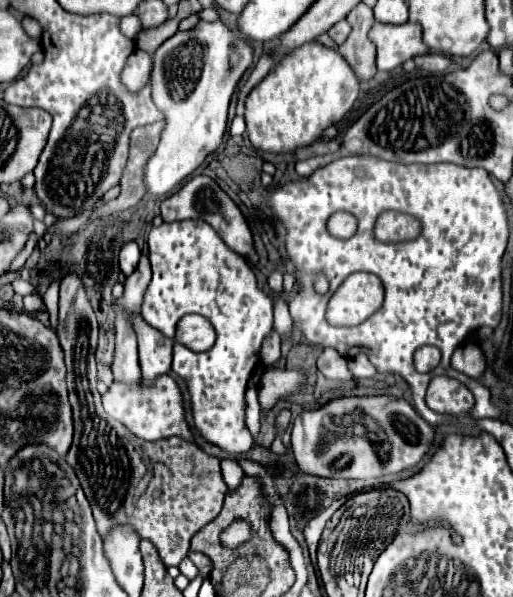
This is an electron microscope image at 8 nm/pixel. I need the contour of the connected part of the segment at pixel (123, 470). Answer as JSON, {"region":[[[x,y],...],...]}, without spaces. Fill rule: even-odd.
{"region":[[[69,272],[61,282],[57,334],[59,334],[61,348],[65,352],[67,390],[69,390],[69,402],[73,406],[73,418],[75,418],[75,436],[65,460],[77,472],[81,488],[93,508],[99,534],[105,536],[115,524],[131,524],[141,538],[151,540],[157,546],[157,550],[163,550],[165,566],[179,566],[179,562],[189,554],[189,538],[193,538],[195,532],[199,532],[221,512],[223,498],[229,492],[221,476],[219,458],[209,456],[197,444],[175,436],[155,442],[141,440],[133,436],[133,432],[129,432],[121,422],[105,414],[101,406],[101,394],[97,392],[97,368],[95,368],[99,324],[97,324],[95,310],[91,308],[91,302],[87,298],[85,286],[81,284],[81,276],[77,276],[75,272]]]}

